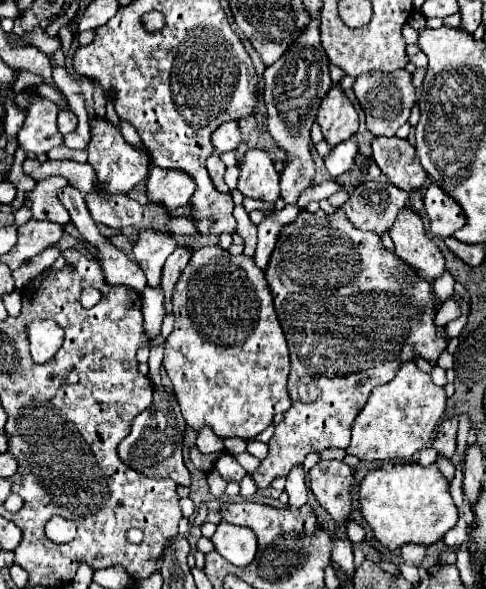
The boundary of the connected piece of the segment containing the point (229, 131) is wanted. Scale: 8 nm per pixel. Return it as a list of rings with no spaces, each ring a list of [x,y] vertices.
[[[233,120],[223,122],[223,124],[213,132],[211,142],[213,142],[217,154],[229,152],[229,150],[237,150],[237,146],[241,144],[241,132],[239,132],[237,122],[233,122]]]

